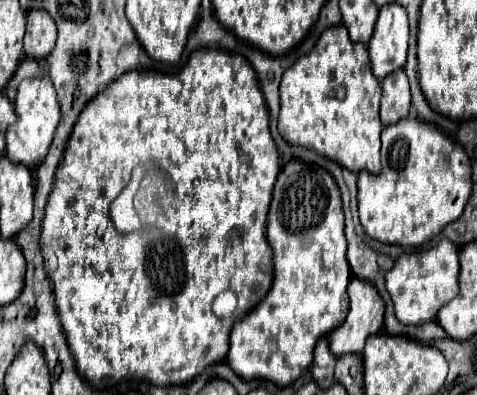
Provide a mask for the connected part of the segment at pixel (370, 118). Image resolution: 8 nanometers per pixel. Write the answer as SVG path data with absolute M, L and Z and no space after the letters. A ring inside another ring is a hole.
M337 25L337 27L331 27L327 29L321 39L317 41L315 49L301 57L293 67L289 67L281 79L281 113L279 113L279 133L283 135L283 139L291 145L301 145L305 149L313 149L317 151L319 155L325 155L327 159L339 163L341 167L353 171L353 173L359 173L359 171L369 171L369 173L381 173L381 161L379 161L379 149L381 149L381 131L383 131L383 125L379 121L379 99L381 99L381 83L377 81L377 77L373 75L371 67L369 67L369 55L367 55L367 47L361 45L361 43L353 43L345 31L343 25Z

